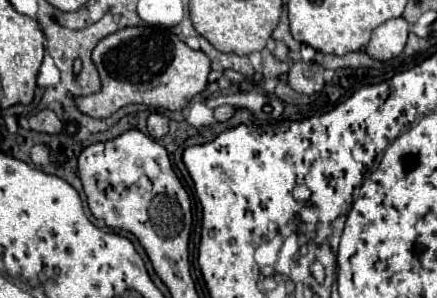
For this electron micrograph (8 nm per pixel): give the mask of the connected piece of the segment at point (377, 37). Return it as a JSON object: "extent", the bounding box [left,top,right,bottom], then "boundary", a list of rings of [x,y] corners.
{"extent":[366,16,410,60],"boundary":[[[402,16],[380,24],[372,32],[372,38],[370,38],[368,46],[366,46],[366,54],[376,58],[376,60],[396,58],[404,50],[408,32],[410,32],[410,26]]]}

